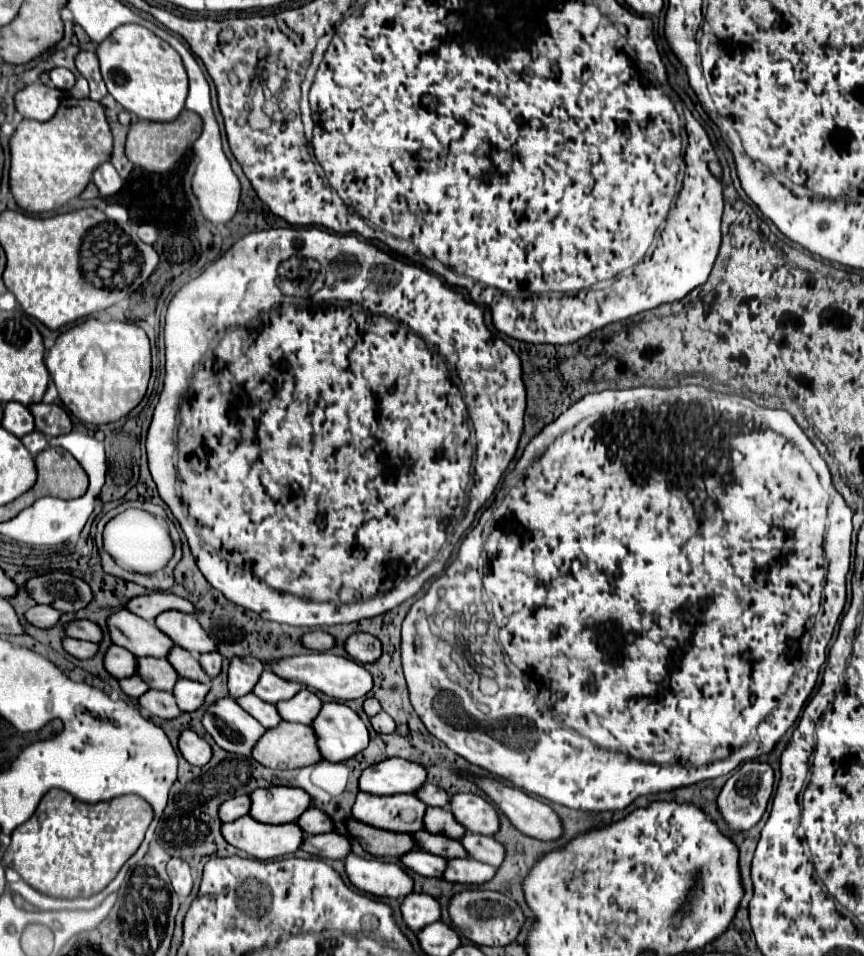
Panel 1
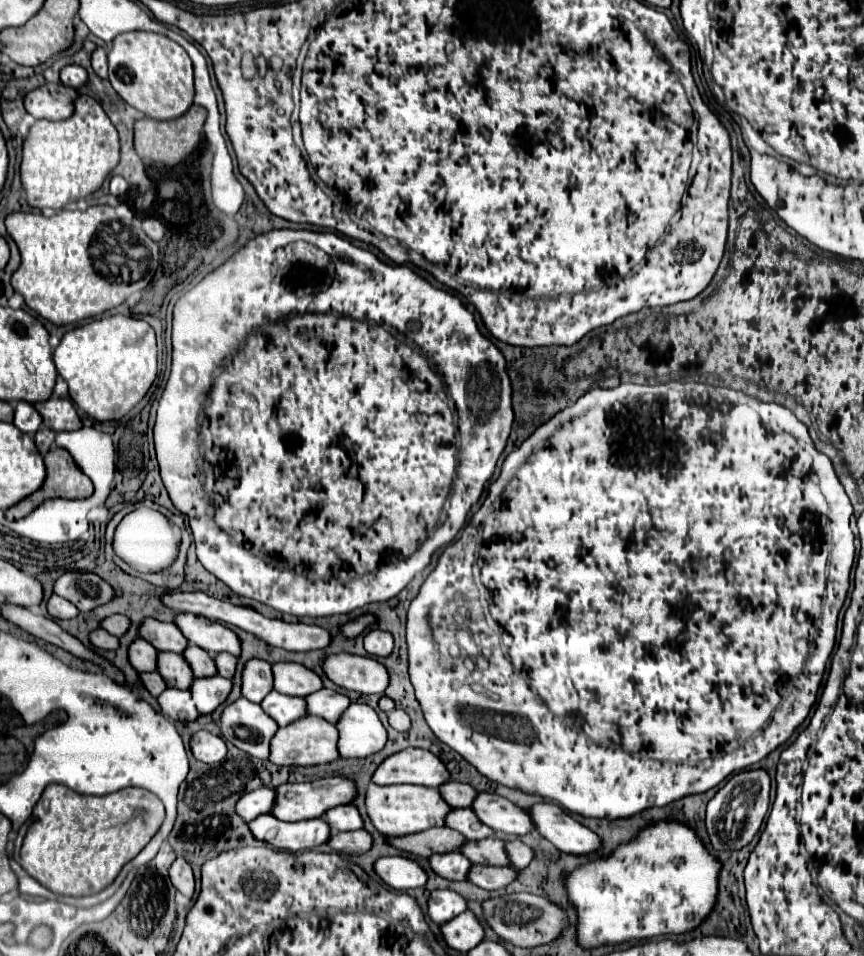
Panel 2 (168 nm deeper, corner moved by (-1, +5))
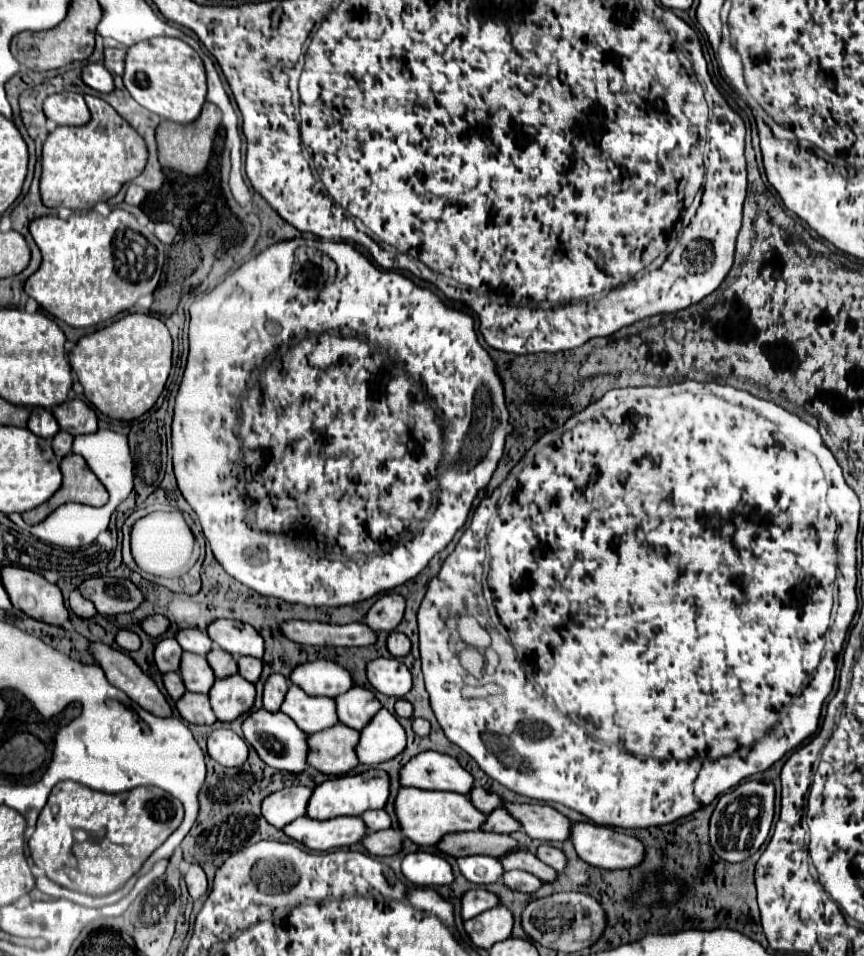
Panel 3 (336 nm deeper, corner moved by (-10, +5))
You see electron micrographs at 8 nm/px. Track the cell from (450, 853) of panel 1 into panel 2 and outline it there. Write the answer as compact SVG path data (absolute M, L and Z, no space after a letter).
M484 838L476 842L466 842L460 848L460 854L466 854L472 864L488 864L488 866L506 866L504 842L494 838Z

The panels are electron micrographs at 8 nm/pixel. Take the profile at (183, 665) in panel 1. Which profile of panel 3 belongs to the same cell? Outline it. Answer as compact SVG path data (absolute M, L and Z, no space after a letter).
M213 648L213 650L207 654L207 660L209 660L211 668L215 670L215 676L217 676L217 678L227 678L227 676L233 676L233 674L239 672L235 658L233 658L229 652L221 650L221 648Z

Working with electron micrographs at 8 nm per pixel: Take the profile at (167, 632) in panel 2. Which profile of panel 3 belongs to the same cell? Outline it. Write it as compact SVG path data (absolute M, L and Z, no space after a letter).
M181 630L181 632L177 632L175 638L177 638L179 646L183 646L187 652L193 652L193 654L209 654L213 648L213 640L207 636L207 632Z

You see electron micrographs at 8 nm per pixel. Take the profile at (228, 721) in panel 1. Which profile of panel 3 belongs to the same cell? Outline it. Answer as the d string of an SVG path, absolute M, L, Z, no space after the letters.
M257 710L253 714L249 714L243 722L243 732L245 732L245 740L257 750L257 754L261 756L261 760L265 764L269 764L271 768L277 770L287 770L287 772L303 772L307 768L307 734L299 730L299 726L287 718L287 714L283 712L267 712L267 710Z

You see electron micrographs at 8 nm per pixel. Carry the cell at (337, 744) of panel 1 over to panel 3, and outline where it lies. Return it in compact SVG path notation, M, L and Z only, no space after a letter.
M385 708L361 730L361 740L357 744L357 756L361 764L375 766L387 762L405 750L407 736L403 726Z

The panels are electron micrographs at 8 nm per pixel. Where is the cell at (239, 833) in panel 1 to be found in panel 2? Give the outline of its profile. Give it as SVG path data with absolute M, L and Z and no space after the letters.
M258 816L258 820L248 822L254 838L278 848L278 850L310 850L324 844L330 838L330 828L322 818L312 818L304 822L280 822L274 816Z

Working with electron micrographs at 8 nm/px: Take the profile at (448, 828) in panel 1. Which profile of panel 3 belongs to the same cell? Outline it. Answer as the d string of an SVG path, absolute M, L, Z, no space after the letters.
M497 808L495 812L491 812L487 816L487 822L483 824L481 830L487 830L487 832L497 832L497 834L513 834L521 828L519 820L511 818L509 812L505 808Z

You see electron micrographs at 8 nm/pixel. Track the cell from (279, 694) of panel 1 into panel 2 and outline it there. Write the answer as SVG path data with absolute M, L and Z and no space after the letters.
M294 662L272 664L272 672L276 692L284 692L290 696L308 696L322 688L322 678L302 664Z

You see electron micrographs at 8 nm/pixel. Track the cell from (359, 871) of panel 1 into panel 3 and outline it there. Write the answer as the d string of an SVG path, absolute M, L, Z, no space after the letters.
M415 852L403 858L403 874L419 886L441 886L441 884L451 884L455 880L451 864L431 852Z

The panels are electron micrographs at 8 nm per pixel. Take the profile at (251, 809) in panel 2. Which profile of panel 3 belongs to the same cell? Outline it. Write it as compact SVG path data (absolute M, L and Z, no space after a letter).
M289 786L283 788L263 800L261 812L269 824L275 828L283 828L293 820L305 816L307 800L311 798L311 788L305 786Z

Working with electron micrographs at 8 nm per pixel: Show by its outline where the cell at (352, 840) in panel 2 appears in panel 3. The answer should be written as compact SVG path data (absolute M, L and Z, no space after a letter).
M393 828L379 830L379 832L367 834L367 838L363 840L363 846L373 856L393 856L393 854L401 852L403 836Z

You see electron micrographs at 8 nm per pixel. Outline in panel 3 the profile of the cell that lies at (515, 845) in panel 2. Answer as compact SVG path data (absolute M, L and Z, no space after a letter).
M541 844L535 854L537 854L539 860L543 860L545 864L549 864L549 866L555 868L557 872L561 872L561 870L567 866L567 856L563 854L563 850L559 850L559 848L555 848L555 846Z

